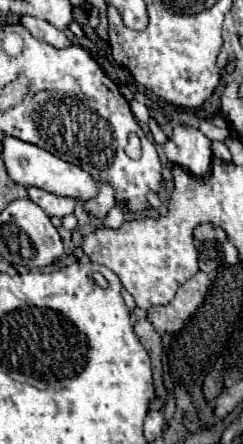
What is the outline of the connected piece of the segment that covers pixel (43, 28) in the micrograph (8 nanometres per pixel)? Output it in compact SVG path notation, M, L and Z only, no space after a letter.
M24 16L22 18L22 24L32 32L32 36L36 36L38 40L48 40L50 44L56 44L56 48L66 48L68 44L72 44L62 30L58 30L56 26L52 26L46 20Z

